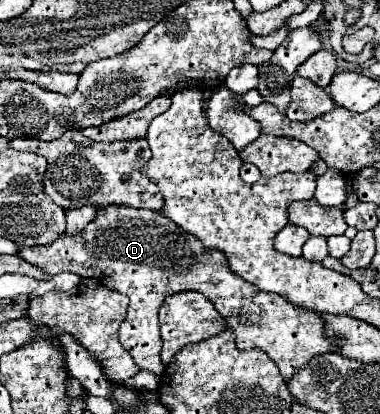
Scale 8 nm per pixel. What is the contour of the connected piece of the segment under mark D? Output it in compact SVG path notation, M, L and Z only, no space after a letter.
M130 206L102 208L102 212L98 212L96 218L78 236L64 234L62 238L54 240L54 244L46 244L46 246L34 246L34 248L20 246L18 256L22 256L22 260L28 260L30 264L42 268L42 272L46 272L48 276L54 276L60 272L72 272L72 274L78 274L80 278L94 278L102 286L108 286L114 292L126 294L130 298L130 308L128 308L128 316L126 316L124 324L120 326L120 344L132 354L134 362L140 368L150 370L154 374L164 372L164 364L160 362L162 340L160 340L160 330L158 330L158 310L166 296L184 292L184 290L194 290L194 292L206 294L216 304L216 310L220 314L224 314L228 328L234 330L236 346L240 350L258 348L258 350L266 352L280 368L280 374L284 376L284 380L288 380L298 368L306 366L310 358L314 358L318 354L340 350L338 342L324 334L324 320L316 312L298 308L282 296L258 290L254 284L246 282L242 276L238 276L230 270L228 260L222 252L218 252L216 248L206 248L200 240L196 240L196 236L182 232L182 228L178 228L178 224L174 224L170 218L166 218L154 210L142 210L142 208L134 210Z

